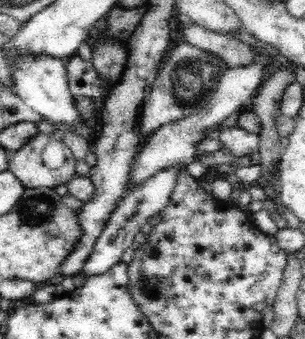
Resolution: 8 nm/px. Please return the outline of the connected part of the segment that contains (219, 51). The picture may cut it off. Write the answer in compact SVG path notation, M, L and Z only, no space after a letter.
M180 24L180 28L182 39L193 47L218 56L230 68L245 66L251 62L253 49L250 44L198 24Z

